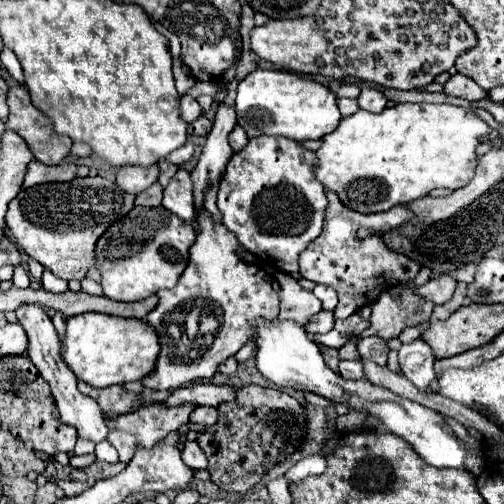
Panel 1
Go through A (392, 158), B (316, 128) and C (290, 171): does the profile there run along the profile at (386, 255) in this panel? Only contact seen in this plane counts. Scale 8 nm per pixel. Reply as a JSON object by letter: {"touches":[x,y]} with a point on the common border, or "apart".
{"A":{"touches":[361,211]},"B":"apart","C":{"touches":[321,229]}}

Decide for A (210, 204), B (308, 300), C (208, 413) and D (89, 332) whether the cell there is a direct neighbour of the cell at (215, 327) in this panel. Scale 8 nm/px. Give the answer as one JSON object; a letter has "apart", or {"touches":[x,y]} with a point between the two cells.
{"A":{"touches":[211,215]},"B":{"touches":[278,295]},"C":"apart","D":{"touches":[159,345]}}

